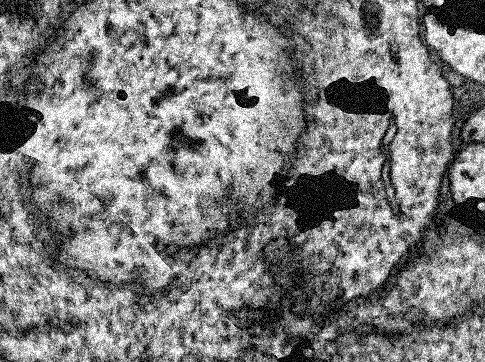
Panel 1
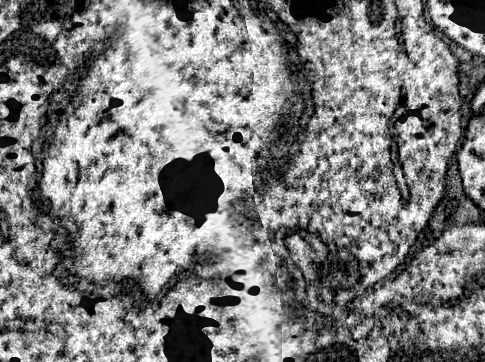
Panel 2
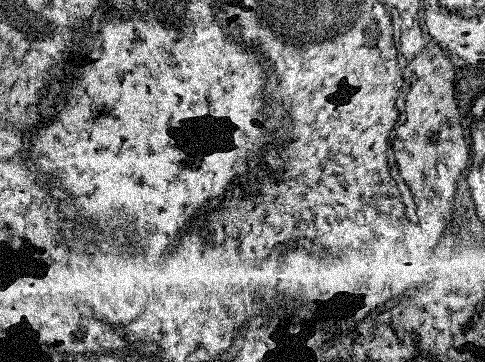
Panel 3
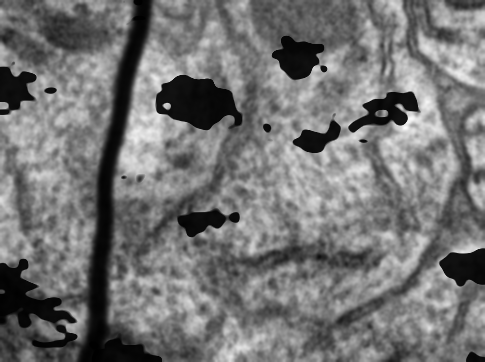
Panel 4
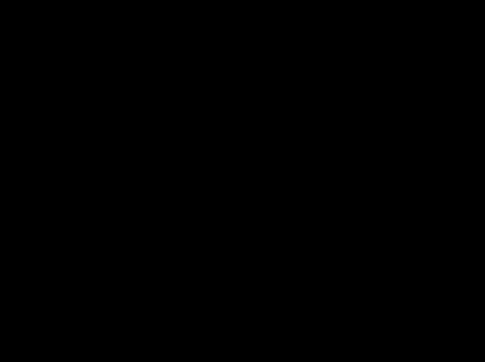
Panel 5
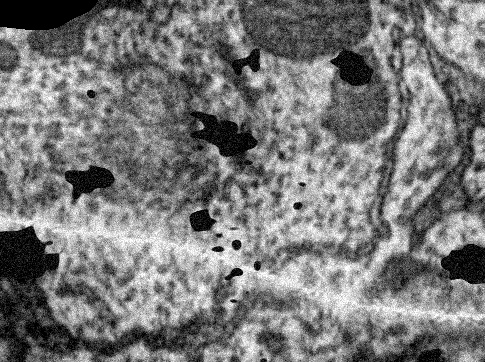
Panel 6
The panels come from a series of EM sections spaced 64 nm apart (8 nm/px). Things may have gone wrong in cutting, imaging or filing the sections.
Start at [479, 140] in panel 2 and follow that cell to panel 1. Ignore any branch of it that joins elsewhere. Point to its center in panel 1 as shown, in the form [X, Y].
[482, 166]

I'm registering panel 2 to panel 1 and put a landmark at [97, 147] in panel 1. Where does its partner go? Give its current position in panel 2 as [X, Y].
[121, 186]

